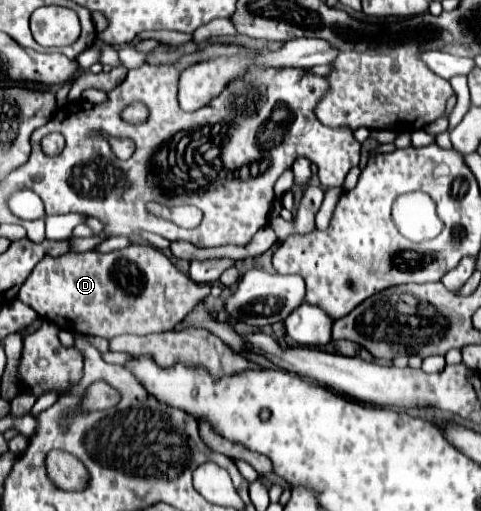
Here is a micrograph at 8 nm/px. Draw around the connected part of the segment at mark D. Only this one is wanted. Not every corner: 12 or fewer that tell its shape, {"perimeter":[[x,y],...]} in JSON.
{"perimeter":[[153,245],[43,257],[17,297],[65,331],[171,331],[207,297]]}

